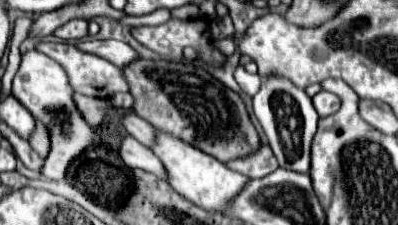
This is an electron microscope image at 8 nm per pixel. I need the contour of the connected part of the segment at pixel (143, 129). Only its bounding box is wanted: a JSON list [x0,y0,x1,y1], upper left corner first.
[122,115,158,147]

